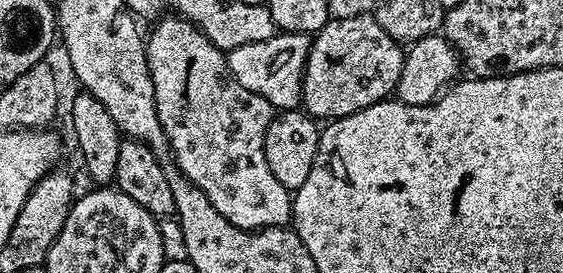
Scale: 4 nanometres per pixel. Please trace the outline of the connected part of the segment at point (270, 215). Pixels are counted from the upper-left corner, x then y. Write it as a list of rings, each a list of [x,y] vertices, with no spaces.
[[[163,16],[152,26],[155,27],[152,28],[151,34],[149,30],[145,38],[147,63],[149,64],[149,72],[153,80],[157,116],[161,120],[161,128],[167,137],[170,157],[173,159],[175,165],[179,167],[179,171],[182,172],[194,186],[201,188],[201,192],[209,198],[209,204],[213,204],[213,208],[217,208],[217,212],[221,212],[221,216],[225,216],[225,220],[229,220],[229,224],[233,224],[242,230],[264,230],[270,226],[287,226],[293,218],[292,191],[287,190],[281,184],[281,180],[277,180],[277,176],[273,176],[273,172],[269,172],[269,164],[265,164],[265,132],[269,128],[273,117],[273,107],[269,104],[269,100],[265,100],[257,92],[249,92],[249,88],[241,88],[241,84],[237,84],[233,72],[229,72],[229,68],[227,67],[226,53],[216,48],[215,45],[200,32],[199,27],[193,25],[189,19],[182,16]]]

